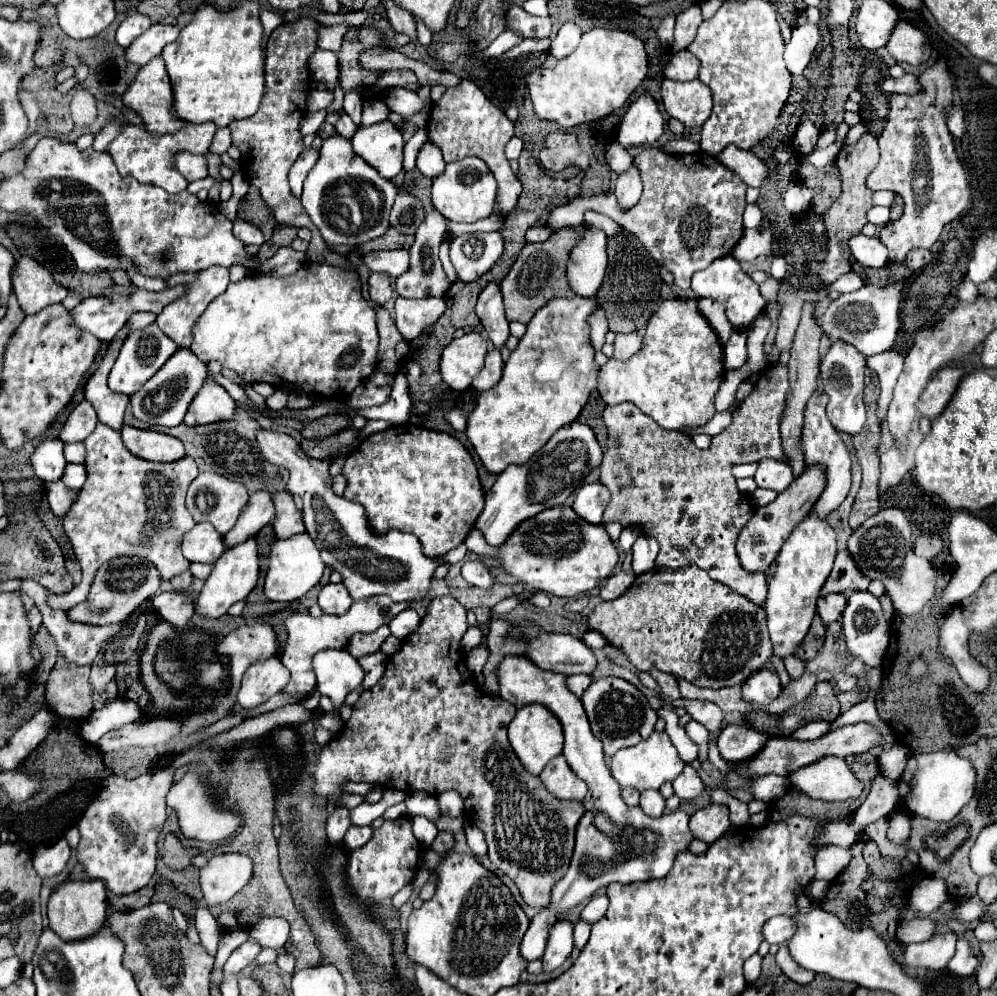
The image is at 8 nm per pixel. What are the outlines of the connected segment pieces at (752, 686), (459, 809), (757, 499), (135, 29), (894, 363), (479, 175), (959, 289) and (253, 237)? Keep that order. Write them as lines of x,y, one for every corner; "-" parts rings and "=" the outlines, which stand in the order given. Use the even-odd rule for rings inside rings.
766,668
758,670
744,684
744,700
748,700
748,702
768,704
768,702
772,702
778,696
778,692
780,692
778,674
776,672
770,672
=
442,792
438,794
438,804
440,804
440,812
452,818
460,818
464,814
464,800
460,798
458,792
=
758,488
754,494
752,494
752,502
756,504
756,506
766,506
766,504
770,504
770,502
774,502
776,500
776,492
774,490
766,490
766,488
=
130,12
116,32
116,42
126,48
134,38
144,34
150,28
150,24
152,24
152,20
148,16
142,16
138,12
=
886,350
882,354
866,358
866,366
872,368
878,374
880,380
880,398
878,398
878,418
886,418
888,404
892,400
892,390
896,386
896,380
902,372
904,356
898,350
=
464,158
458,162
446,164
446,170
434,178
432,184
432,202
434,208
452,222
474,224
488,218
494,212
497,182
490,174
490,168
480,158
=
962,278
960,282
958,282
958,286
956,286
956,296
960,298
960,300
966,300
966,302
972,302
972,300
976,300
978,298
978,288
976,288
976,284
970,280
970,278
=
236,220
234,222
234,230
232,234
244,242
244,244
256,244
256,246
262,246
264,244
264,238
262,238
262,232
254,226
254,224
248,224
244,220

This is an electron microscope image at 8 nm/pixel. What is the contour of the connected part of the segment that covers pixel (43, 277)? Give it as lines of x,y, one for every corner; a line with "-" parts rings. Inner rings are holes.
28,256
18,260
12,284
18,304
26,314
36,314
46,306
60,304
68,296
68,290
54,282
52,272

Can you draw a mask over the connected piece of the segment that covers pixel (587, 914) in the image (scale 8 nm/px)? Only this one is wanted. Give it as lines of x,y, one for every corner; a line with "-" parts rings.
602,892
602,894
596,894
596,896
584,906
584,910
580,912
580,920
584,920
584,922
588,922
590,926
594,926
594,924
604,916
606,908
608,908
608,896
606,896
604,892

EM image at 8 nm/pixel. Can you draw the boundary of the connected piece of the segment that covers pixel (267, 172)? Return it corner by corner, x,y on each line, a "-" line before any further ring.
300,18
278,26
268,38
268,58
266,58
266,96
258,112
246,120
236,120
228,124
232,132
232,144
242,152
242,168
250,182
258,186
264,202
268,204
274,220
284,226
306,226
312,232
312,240
306,253
311,262
352,266
344,256
330,252
322,240
318,228
312,224
310,216
304,212
300,200
292,196
288,186
288,170
294,160
302,154
302,134
298,130
300,118
306,114
306,98
310,92
310,70
308,60
318,50
318,28
320,24
310,18

